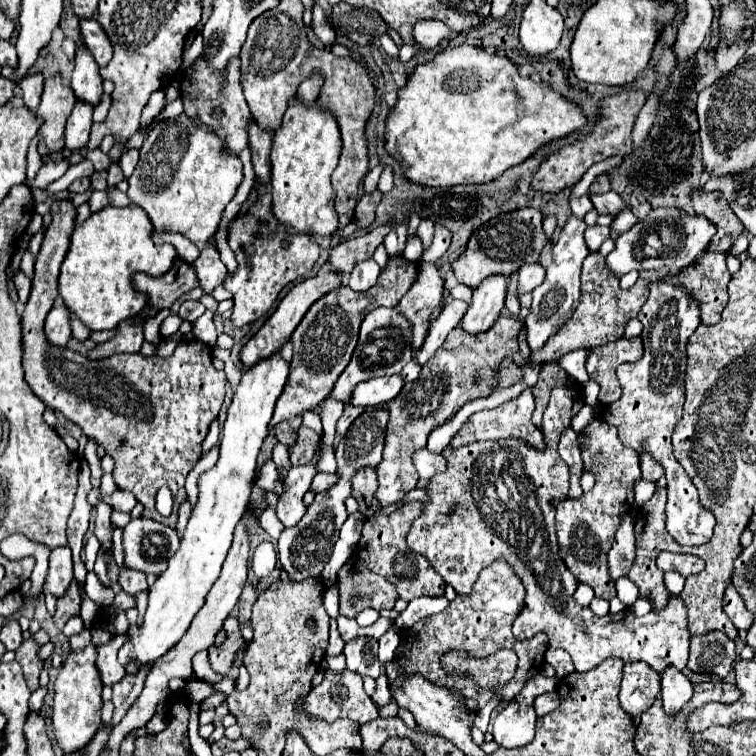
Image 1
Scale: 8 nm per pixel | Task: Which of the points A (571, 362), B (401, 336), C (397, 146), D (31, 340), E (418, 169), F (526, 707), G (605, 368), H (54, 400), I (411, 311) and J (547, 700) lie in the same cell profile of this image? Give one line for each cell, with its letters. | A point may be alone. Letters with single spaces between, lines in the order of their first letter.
A
B
C E
D H
F
G
I
J

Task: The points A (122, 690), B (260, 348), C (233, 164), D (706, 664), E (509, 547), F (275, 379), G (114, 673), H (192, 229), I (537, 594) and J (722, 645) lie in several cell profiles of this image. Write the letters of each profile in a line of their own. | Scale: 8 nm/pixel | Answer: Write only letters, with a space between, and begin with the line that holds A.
A
B
C H
D J
E I
F
G

